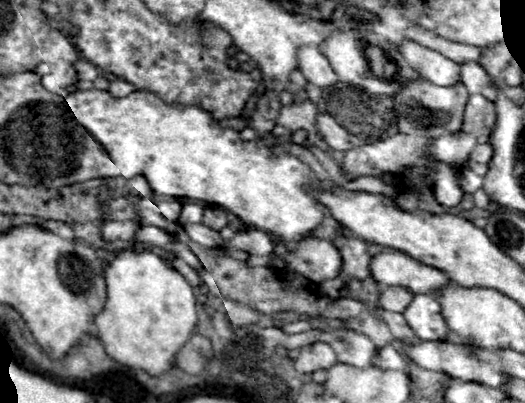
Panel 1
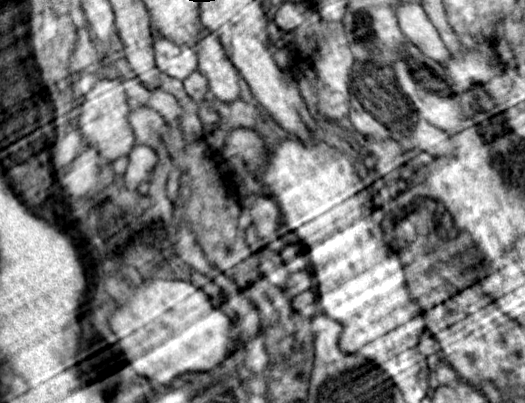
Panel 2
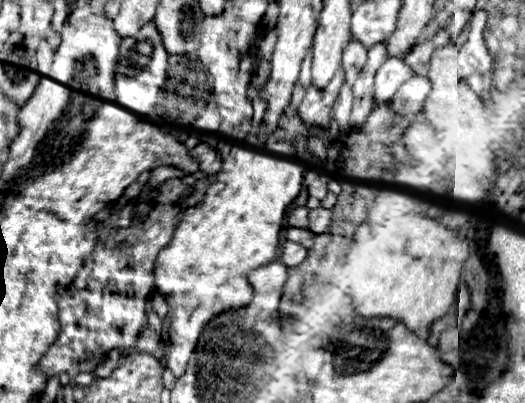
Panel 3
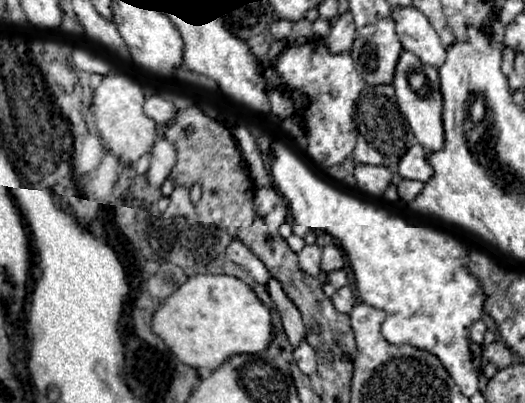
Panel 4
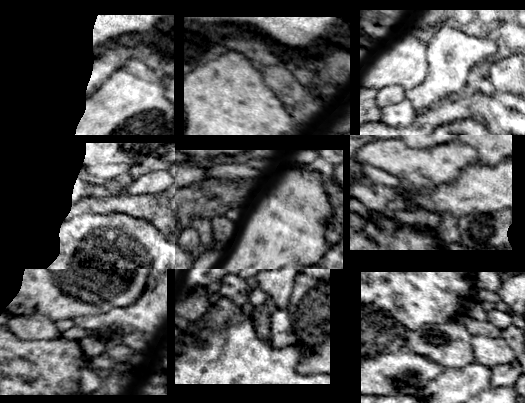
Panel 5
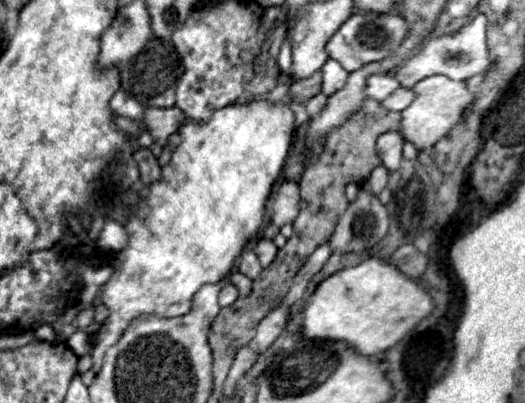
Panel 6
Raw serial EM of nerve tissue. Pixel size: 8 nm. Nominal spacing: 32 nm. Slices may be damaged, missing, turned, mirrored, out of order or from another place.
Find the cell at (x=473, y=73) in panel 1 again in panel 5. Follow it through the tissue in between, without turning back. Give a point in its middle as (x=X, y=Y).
(x=504, y=374)

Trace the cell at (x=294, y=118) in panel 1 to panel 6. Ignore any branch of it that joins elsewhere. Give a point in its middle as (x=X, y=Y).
(x=163, y=121)

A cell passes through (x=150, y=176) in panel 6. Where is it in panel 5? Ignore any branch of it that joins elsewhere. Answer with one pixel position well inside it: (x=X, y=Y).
(x=233, y=286)

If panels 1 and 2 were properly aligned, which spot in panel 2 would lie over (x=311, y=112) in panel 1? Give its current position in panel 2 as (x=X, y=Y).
(x=393, y=147)

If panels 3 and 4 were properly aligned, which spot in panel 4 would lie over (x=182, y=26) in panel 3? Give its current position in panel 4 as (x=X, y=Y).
(x=376, y=61)

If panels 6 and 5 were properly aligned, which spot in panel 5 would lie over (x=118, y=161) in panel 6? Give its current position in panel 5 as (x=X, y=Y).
(x=229, y=320)

